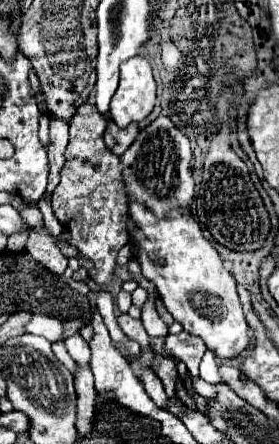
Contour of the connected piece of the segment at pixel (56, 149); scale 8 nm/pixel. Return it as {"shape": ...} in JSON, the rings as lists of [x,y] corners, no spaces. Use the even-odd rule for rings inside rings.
{"shape":[[[62,119],[50,121],[50,145],[48,145],[48,163],[50,163],[50,181],[48,181],[48,193],[54,191],[60,179],[60,171],[66,163],[64,151],[68,145],[68,123]]]}

